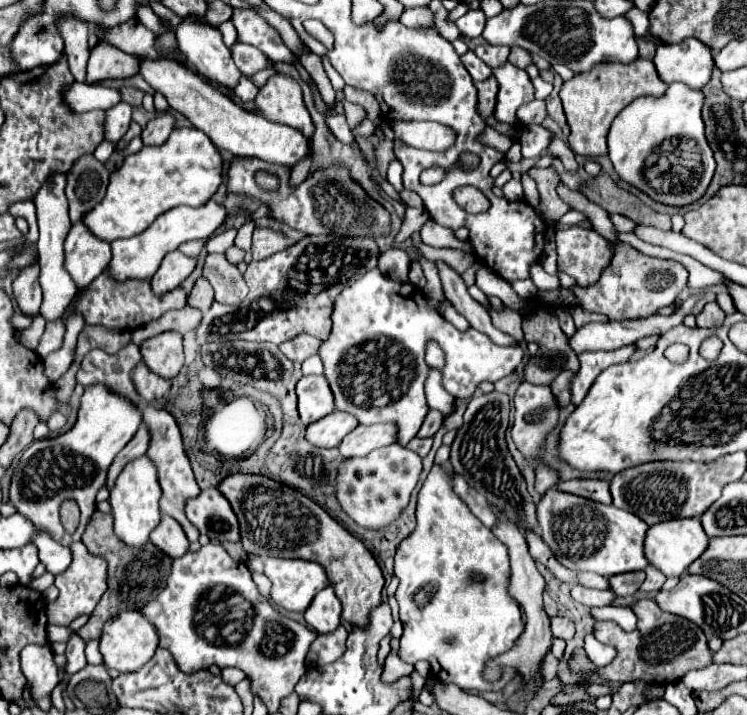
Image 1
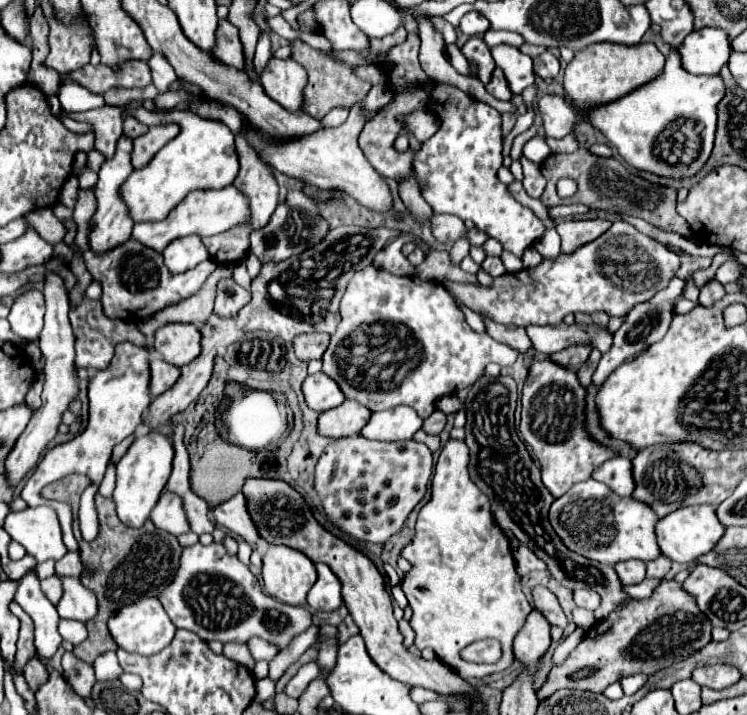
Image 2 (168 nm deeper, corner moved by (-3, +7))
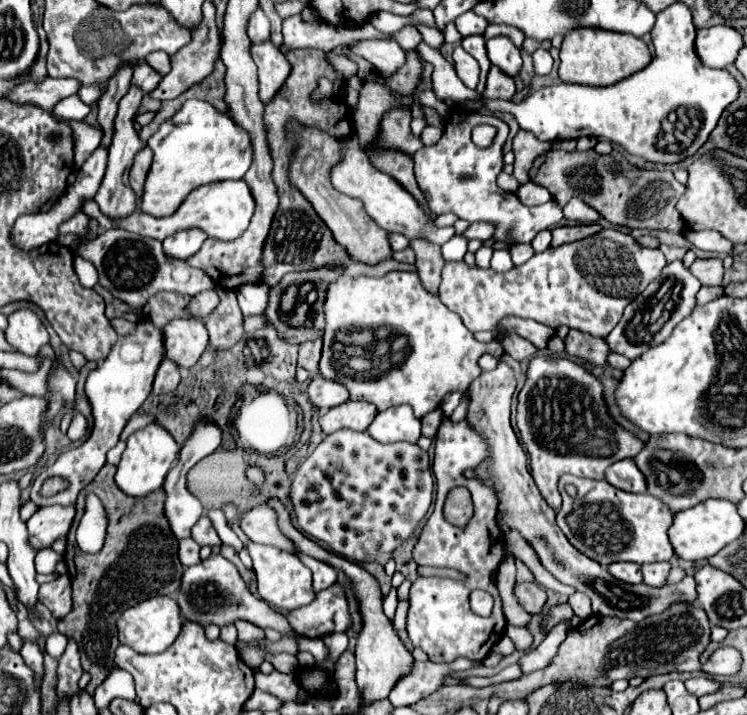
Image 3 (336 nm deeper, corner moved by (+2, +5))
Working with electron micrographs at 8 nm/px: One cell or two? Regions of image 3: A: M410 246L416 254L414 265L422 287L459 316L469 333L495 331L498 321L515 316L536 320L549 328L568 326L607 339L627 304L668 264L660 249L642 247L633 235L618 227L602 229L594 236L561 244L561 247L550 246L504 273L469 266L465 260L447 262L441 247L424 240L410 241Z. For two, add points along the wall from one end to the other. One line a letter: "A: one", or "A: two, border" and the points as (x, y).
A: two, border (448, 263), (441, 270), (438, 295)

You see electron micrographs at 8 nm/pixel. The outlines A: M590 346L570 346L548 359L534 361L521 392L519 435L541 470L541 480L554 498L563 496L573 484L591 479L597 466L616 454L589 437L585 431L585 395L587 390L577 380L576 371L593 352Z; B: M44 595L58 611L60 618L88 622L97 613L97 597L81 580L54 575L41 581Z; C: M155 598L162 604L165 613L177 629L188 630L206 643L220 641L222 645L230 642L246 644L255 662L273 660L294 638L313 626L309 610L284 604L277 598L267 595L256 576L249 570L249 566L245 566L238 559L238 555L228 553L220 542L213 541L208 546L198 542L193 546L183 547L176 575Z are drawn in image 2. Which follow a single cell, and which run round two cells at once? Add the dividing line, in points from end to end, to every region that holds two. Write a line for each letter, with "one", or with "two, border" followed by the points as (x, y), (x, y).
A: two, border (548, 359), (562, 367), (575, 373)
B: two, border (61, 577), (63, 591), (57, 605)
C: two, border (247, 644), (252, 637), (260, 637), (273, 644), (278, 651)

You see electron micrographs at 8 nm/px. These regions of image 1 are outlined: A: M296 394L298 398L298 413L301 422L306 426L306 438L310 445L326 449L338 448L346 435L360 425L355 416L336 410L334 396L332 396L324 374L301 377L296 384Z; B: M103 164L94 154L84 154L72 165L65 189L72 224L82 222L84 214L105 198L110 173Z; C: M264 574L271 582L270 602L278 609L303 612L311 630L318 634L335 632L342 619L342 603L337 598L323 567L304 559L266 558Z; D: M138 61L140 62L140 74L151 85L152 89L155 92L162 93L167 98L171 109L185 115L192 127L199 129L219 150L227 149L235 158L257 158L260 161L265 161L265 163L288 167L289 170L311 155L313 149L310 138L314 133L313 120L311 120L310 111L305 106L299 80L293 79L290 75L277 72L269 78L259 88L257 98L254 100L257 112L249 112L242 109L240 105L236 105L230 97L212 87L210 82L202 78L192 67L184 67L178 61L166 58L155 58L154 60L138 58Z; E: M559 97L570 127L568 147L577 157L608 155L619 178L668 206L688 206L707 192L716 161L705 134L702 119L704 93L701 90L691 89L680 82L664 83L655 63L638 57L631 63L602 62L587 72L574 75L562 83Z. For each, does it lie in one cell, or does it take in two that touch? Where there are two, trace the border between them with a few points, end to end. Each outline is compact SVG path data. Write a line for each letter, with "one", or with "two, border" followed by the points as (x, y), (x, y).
A: two, border (335, 410), (332, 410), (317, 421), (310, 422), (306, 426)
B: one
C: two, border (328, 584), (310, 601), (303, 612)
D: two, border (257, 113), (267, 119), (298, 128), (309, 138)
E: two, border (668, 84), (667, 88), (659, 96), (638, 96), (611, 122), (606, 134), (608, 154)

